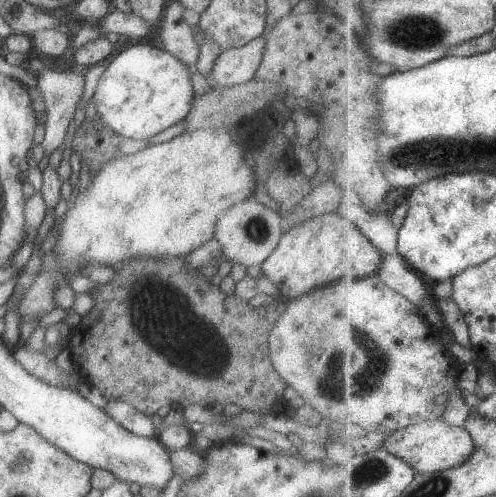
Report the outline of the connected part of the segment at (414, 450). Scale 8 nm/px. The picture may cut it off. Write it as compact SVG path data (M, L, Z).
M442 419L426 421L374 439L374 442L383 446L388 452L405 460L419 473L437 473L456 468L471 459L477 452L475 440L464 427L451 426Z

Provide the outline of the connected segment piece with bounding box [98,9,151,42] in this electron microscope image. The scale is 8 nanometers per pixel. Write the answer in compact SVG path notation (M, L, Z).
M116 9L109 12L101 21L98 21L98 28L100 29L99 36L105 33L115 33L135 38L139 42L145 41L149 30L151 30L133 12L123 14Z

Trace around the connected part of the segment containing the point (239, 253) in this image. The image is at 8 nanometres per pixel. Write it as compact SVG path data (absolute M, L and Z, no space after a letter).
M251 195L245 201L227 208L217 220L214 238L221 247L224 258L243 267L261 265L263 260L277 247L285 229L281 228L281 216L277 211L266 208Z

